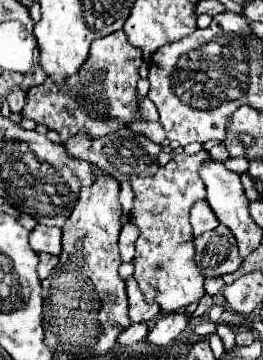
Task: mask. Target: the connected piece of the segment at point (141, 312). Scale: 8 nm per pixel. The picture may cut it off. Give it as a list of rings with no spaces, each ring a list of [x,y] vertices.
[[[134,277],[126,279],[126,291],[128,291],[128,299],[130,299],[130,319],[132,323],[140,323],[140,321],[150,321],[152,317],[156,317],[160,313],[160,305],[156,301],[148,303],[136,283]]]

